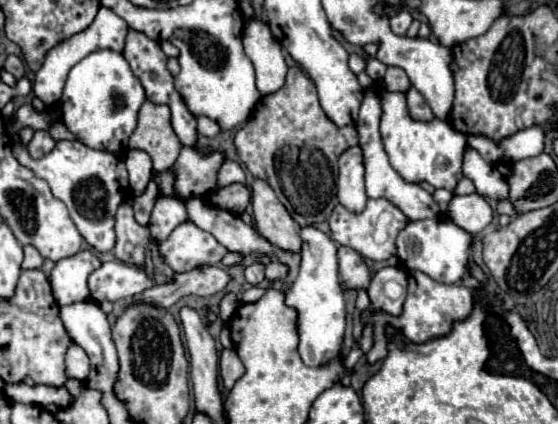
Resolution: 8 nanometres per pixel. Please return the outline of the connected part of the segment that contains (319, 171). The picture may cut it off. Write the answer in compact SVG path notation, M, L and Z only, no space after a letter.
M299 66L289 68L283 88L263 96L251 118L235 134L241 162L255 178L271 184L299 228L317 226L331 216L331 210L339 204L337 180L331 178L331 168L337 170L339 156L357 144L355 126L339 128L325 116L313 80Z

